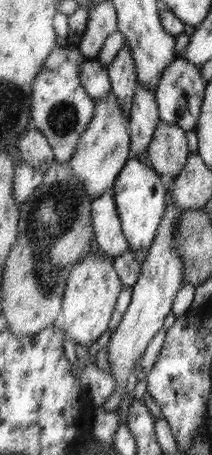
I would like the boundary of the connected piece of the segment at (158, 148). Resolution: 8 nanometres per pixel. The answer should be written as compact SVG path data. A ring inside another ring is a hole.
M161 122L157 126L148 153L148 159L158 174L169 179L176 178L186 166L191 153L186 139L186 129L176 124Z

